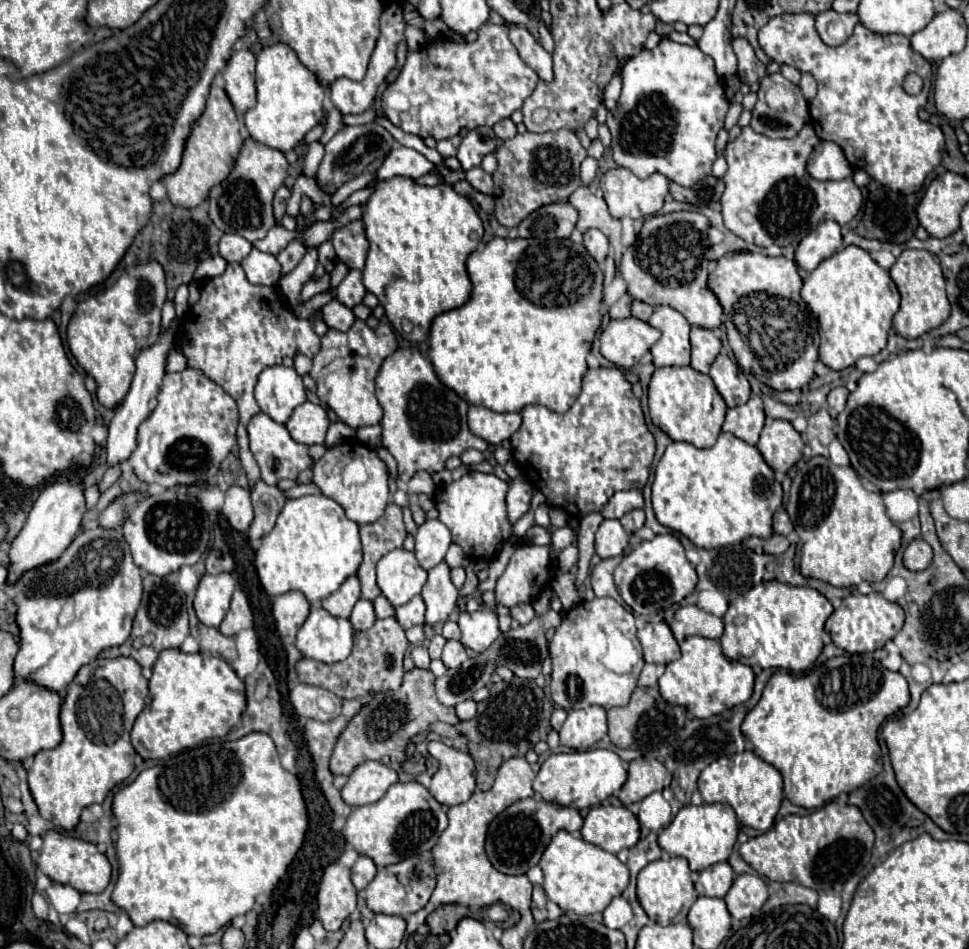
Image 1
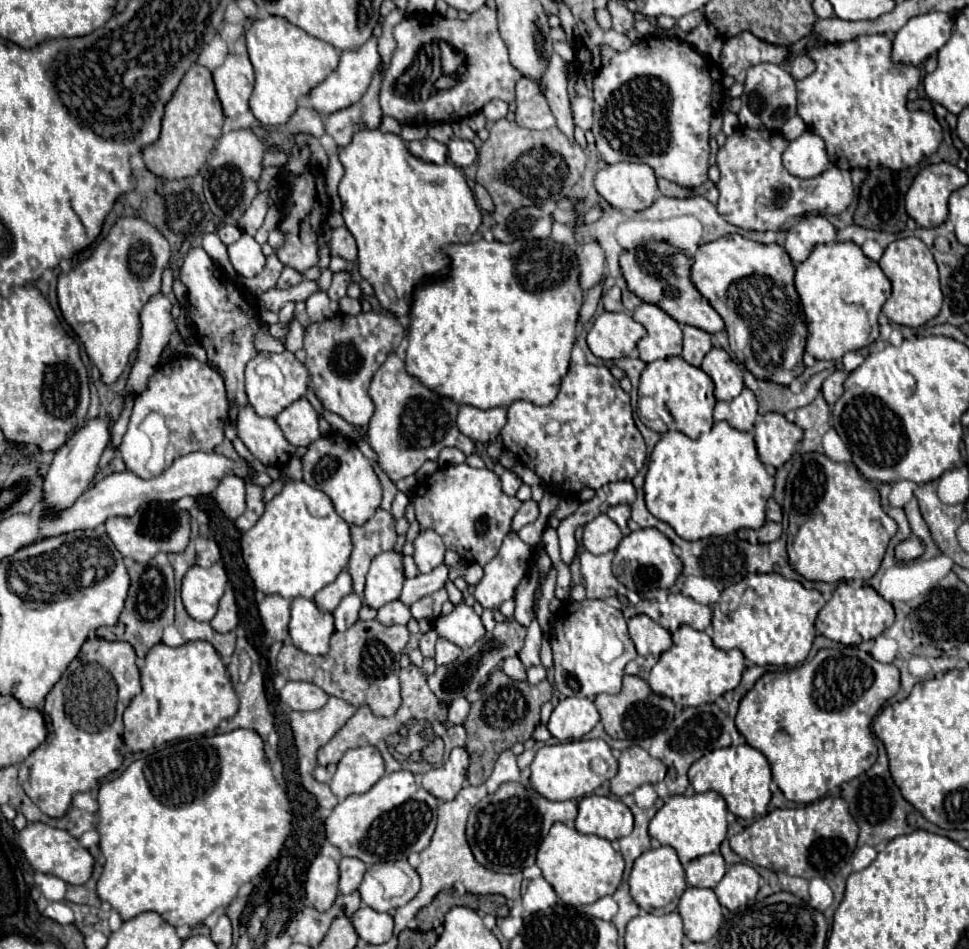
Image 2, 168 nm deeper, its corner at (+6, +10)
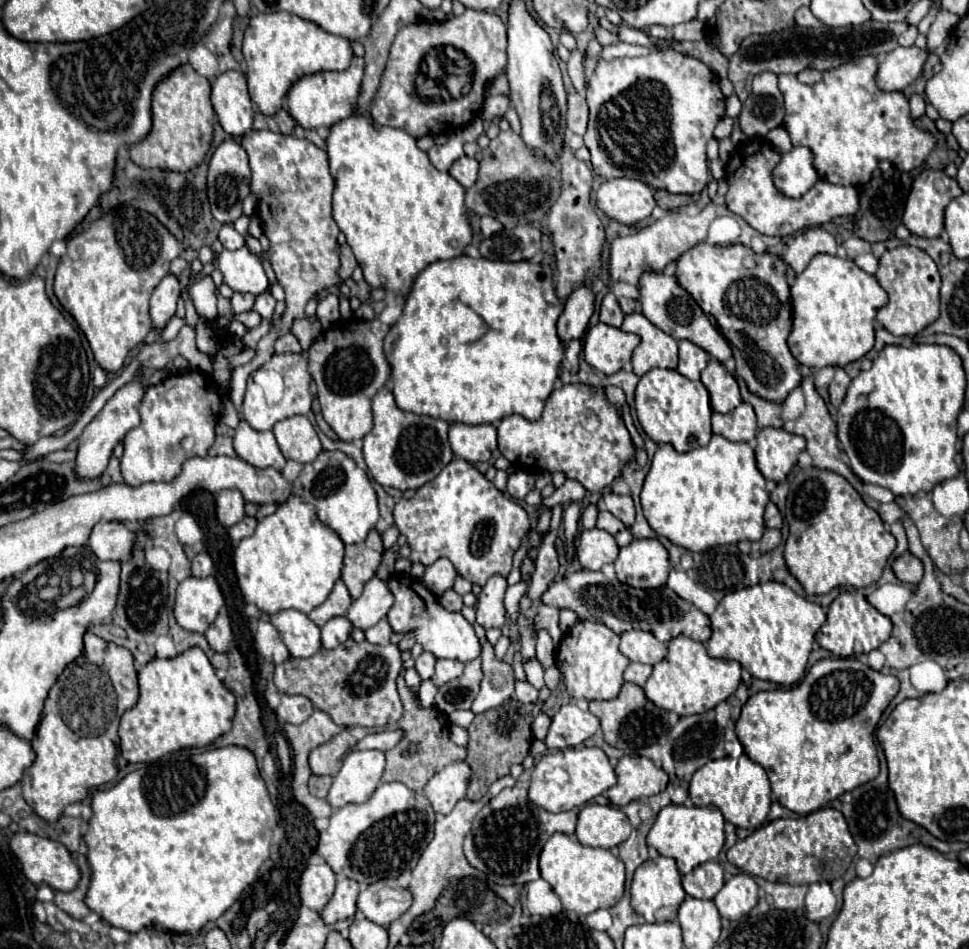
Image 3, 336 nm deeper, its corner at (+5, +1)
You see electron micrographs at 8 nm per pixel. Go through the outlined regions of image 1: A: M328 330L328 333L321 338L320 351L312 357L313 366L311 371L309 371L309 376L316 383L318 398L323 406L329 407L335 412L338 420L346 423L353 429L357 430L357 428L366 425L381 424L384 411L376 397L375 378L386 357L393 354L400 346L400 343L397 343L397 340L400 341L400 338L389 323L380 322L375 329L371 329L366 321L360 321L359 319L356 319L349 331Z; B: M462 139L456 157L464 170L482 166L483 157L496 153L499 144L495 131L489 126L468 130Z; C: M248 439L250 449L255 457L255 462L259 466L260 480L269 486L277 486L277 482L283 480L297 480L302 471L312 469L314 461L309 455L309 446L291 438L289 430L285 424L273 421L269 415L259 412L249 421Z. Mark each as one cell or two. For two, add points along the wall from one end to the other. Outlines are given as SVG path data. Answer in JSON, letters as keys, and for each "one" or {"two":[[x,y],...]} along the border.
{"A":"one","B":"one","C":"one"}

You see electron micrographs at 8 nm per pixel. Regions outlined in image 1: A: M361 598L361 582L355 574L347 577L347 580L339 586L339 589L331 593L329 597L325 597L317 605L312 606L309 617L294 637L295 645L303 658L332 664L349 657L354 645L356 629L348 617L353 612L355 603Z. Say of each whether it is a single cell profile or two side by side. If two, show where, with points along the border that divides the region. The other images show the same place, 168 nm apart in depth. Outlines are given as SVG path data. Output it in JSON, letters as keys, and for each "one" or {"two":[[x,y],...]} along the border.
{"A":{"two":[[318,604],[334,616],[347,618]]}}

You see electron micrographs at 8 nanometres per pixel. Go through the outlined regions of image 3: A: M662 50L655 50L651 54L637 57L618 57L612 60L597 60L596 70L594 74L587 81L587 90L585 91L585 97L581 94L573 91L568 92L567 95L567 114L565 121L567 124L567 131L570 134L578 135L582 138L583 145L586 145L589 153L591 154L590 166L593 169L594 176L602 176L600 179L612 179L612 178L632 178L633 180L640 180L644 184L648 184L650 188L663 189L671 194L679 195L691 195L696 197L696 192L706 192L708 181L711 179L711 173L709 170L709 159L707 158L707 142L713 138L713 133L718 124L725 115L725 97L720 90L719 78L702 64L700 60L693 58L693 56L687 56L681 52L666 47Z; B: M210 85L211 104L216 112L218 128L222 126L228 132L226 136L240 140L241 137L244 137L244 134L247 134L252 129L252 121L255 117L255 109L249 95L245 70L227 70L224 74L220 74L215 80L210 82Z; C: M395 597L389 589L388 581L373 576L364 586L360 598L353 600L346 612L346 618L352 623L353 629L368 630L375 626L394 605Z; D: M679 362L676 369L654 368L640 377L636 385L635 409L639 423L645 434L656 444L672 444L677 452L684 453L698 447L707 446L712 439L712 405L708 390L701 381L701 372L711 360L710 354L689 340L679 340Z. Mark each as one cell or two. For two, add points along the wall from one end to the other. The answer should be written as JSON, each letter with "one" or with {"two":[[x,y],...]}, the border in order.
{"A":{"two":[[585,97],[588,107],[588,120],[582,137]]},"B":"one","C":"one","D":{"two":[[674,369],[689,379],[700,381]]}}

